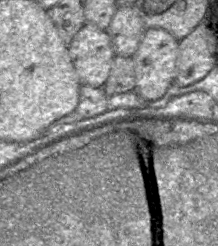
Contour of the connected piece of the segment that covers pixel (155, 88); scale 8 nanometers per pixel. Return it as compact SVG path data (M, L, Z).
M146 29L133 55L135 91L143 99L161 98L175 80L179 41L162 29Z

